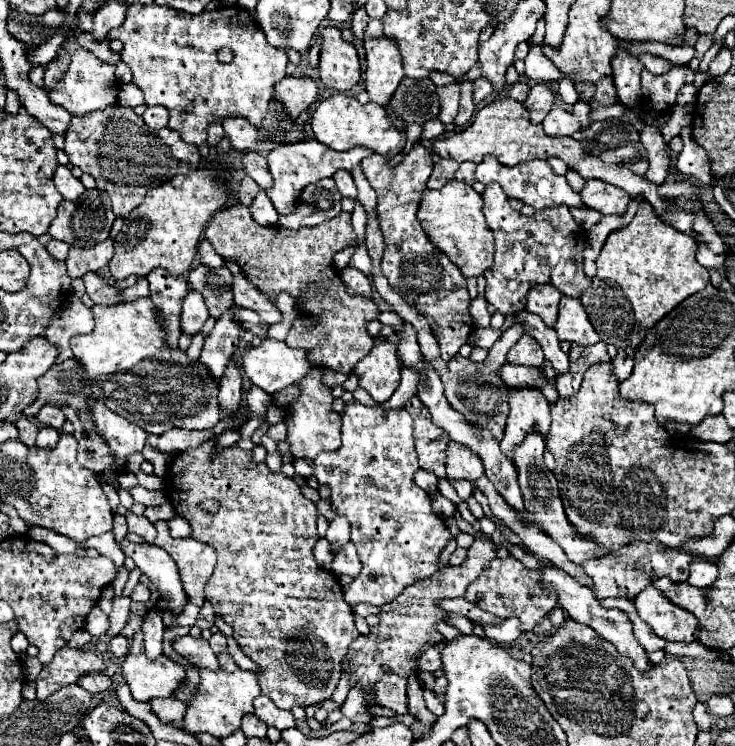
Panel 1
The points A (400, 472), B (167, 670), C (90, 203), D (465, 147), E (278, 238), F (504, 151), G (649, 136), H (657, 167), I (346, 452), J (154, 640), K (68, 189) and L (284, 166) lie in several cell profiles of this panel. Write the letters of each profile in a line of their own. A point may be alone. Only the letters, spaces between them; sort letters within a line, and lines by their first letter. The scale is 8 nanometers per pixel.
A I
B
C
D F
E
G H
J
K
L

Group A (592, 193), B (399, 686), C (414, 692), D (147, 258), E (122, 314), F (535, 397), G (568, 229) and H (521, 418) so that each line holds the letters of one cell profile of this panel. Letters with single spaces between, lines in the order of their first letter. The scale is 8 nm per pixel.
A
B
C
D
E
F H
G

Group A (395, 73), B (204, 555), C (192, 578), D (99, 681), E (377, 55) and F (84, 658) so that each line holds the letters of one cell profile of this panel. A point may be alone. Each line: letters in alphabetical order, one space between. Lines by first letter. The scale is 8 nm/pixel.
A E
B C
D
F

